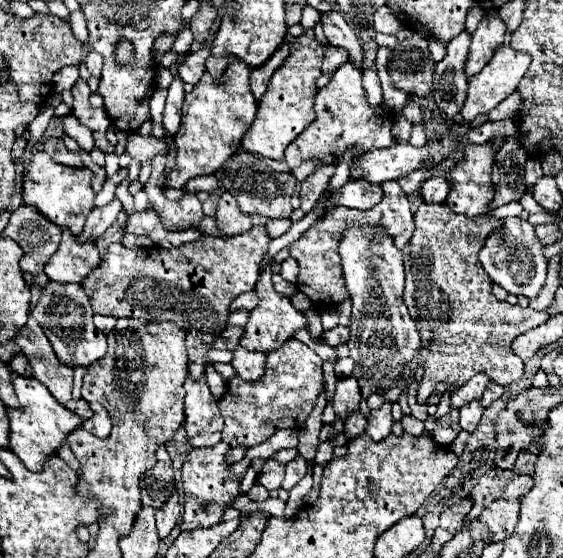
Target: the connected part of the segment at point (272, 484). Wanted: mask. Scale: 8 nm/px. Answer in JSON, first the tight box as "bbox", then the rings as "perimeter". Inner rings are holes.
{"bbox":[259,458,285,490],"perimeter":[[[269,458],[269,460],[265,460],[265,466],[263,466],[261,474],[259,474],[259,482],[267,490],[279,490],[281,482],[283,482],[283,476],[285,476],[285,466]]]}

